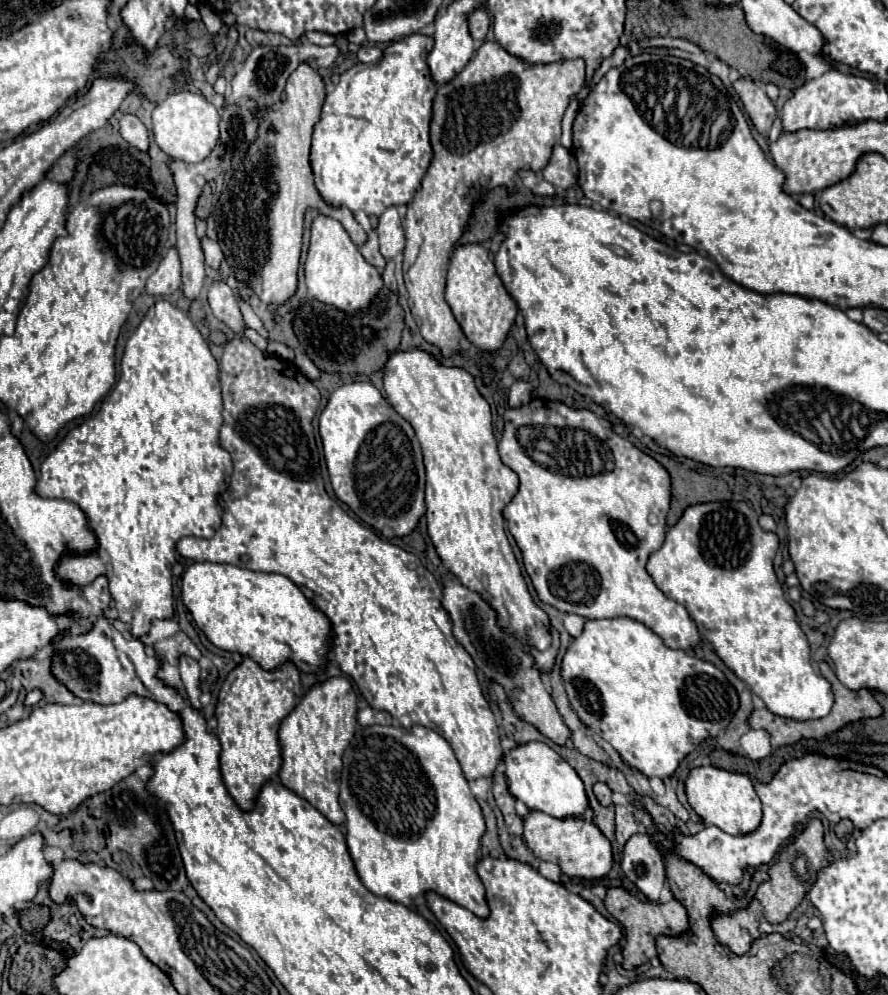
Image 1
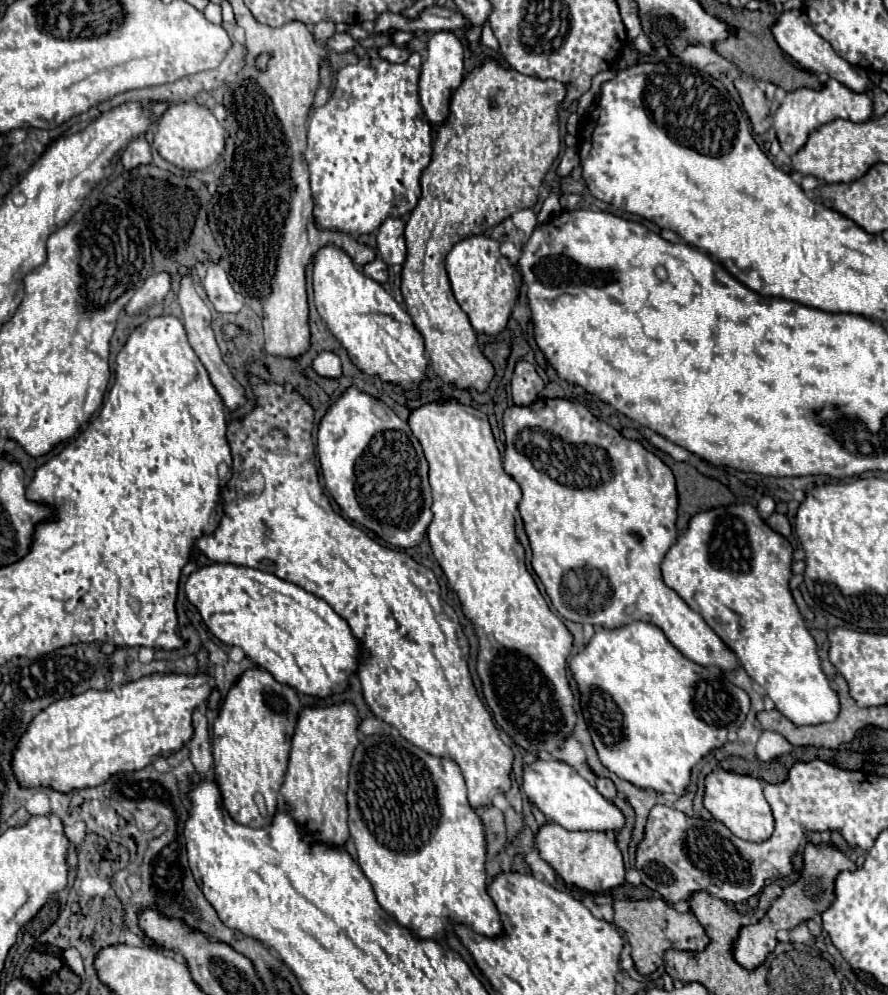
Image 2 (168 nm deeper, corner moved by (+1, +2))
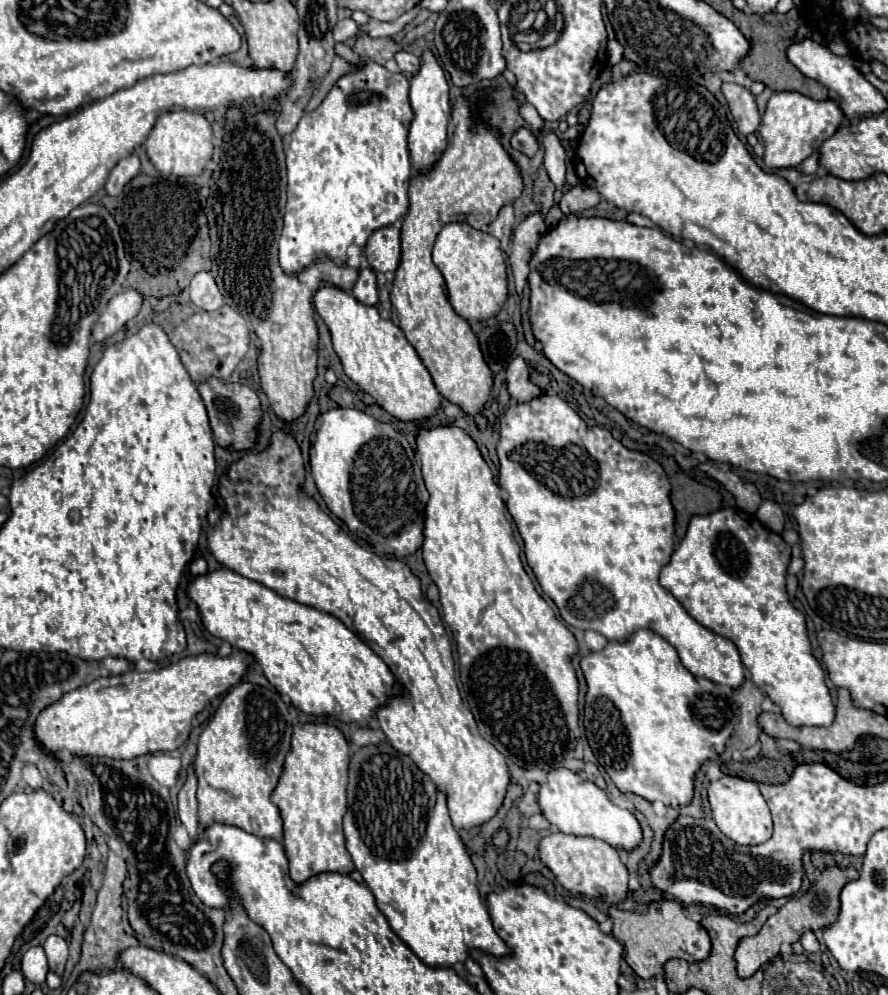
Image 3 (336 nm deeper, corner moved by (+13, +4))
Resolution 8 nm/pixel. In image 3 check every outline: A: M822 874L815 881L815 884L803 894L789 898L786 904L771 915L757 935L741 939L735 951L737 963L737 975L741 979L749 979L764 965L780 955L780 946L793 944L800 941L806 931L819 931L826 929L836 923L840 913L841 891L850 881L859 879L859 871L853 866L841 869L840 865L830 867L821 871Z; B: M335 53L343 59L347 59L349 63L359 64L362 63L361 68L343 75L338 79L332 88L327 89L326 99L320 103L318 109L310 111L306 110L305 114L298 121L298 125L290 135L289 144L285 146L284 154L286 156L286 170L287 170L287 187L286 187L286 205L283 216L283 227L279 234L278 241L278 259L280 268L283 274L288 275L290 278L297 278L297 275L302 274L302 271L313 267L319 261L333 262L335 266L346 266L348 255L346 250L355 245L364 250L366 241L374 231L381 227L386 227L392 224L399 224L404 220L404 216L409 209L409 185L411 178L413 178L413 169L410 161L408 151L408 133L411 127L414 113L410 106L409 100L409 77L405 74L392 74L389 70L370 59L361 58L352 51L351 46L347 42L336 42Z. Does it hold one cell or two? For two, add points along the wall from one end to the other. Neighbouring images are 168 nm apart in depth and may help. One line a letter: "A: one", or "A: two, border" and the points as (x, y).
A: one
B: one

